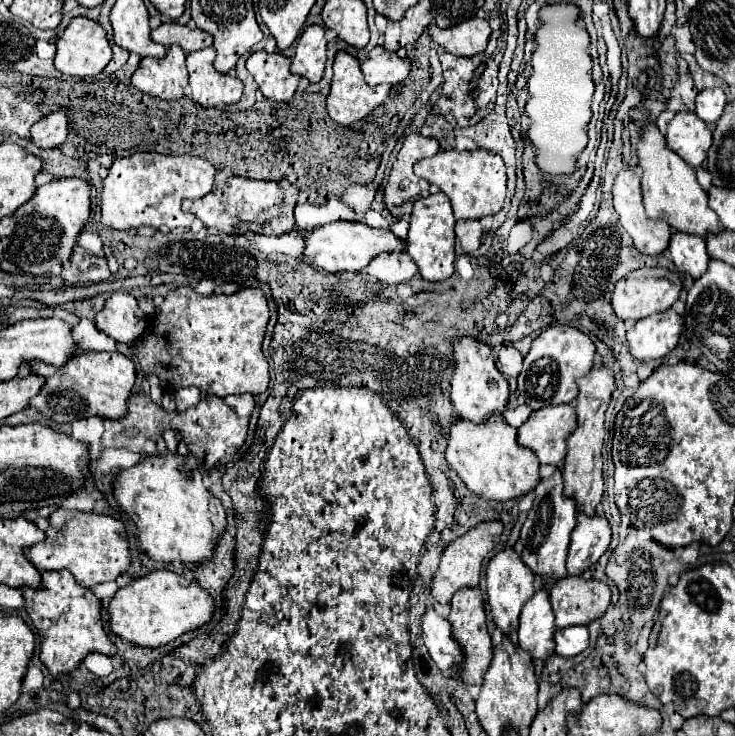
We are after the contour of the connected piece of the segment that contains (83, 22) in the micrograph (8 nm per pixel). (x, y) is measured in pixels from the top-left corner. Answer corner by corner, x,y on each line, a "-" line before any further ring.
75,17
63,35
57,39
57,55
55,55
55,67
65,75
77,75
77,77
93,77
99,75
107,63
111,61
113,51
107,41
105,29
99,25
99,21
87,19
87,17

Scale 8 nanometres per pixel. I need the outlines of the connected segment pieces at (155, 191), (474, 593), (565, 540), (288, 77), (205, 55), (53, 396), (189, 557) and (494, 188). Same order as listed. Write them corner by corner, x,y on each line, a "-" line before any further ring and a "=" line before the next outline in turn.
141,151
129,157
117,157
109,169
109,175
103,179
103,193
101,193
101,223
105,227
111,229
129,229
129,227
189,227
195,219
195,215
191,213
183,213
181,211
181,201
185,197
189,199
197,199
203,197
211,191
213,187
213,177
215,177
215,167
201,157
191,157
191,155
165,155
165,153
157,153
157,151
=
469,587
469,589
459,589
453,599
451,599
451,615
449,623
453,625
453,637
461,643
465,651
465,669
463,669
463,681
465,683
483,683
485,669
491,665
491,655
493,655
493,641
487,633
487,623
485,623
485,605
483,605
483,593
479,587
=
557,471
549,479
541,479
539,485
535,487
535,493
537,493
537,499
533,503
533,509
527,515
527,521
523,523
521,537
515,543
515,551
519,553
523,563
533,571
537,585
549,589
555,581
561,581
563,577
567,577
565,557
569,547
569,535
577,521
577,509
575,509
575,501
563,497
561,471
=
255,51
247,59
247,71
255,77
259,91
267,99
289,101
297,91
299,75
289,73
291,61
281,53
=
207,47
187,55
191,97
203,107
221,107
237,103
243,97
243,85
233,73
219,73
213,67
215,49
=
119,351
111,353
75,353
61,367
29,361
31,373
45,377
45,385
39,395
29,401
29,407
39,411
43,417
53,419
57,423
71,423
77,419
85,419
91,415
121,419
125,415
125,401
135,385
135,365
129,357
=
177,451
145,455
141,463
121,469
113,495
119,507
137,525
141,549
153,561
181,561
201,563
213,557
213,543
225,531
225,509
221,499
211,495
203,485
203,473
193,455
179,455
=
477,149
477,151
439,151
429,159
421,159
415,163
417,177
435,183
451,201
453,213
457,221
467,219
481,219
485,215
495,215
503,207
505,199
505,165
497,153

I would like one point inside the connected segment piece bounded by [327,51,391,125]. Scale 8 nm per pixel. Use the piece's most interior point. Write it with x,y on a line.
350,99

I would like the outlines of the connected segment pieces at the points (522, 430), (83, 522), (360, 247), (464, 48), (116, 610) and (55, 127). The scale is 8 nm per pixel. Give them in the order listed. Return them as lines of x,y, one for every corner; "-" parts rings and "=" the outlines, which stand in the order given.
555,405
533,411
517,429
517,443
535,451
541,463
559,465
567,453
567,437
575,429
575,407
=
57,509
51,515
47,539
25,549
25,555
39,571
61,571
61,569
71,571
75,581
83,587
113,581
117,575
125,573
131,563
127,533
121,521
109,515
81,513
67,509
=
335,221
321,227
315,227
313,231
305,231
305,249
301,253
301,259
309,263
315,269
323,269
329,273
337,271
361,271
371,263
375,255
381,251
399,251
405,249
405,243
395,237
391,231
385,229
373,229
359,221
=
467,19
459,25
439,29
437,25
429,25
429,35
435,43
445,47
449,53
457,57
473,57
485,51
491,27
485,19
=
157,569
135,577
129,585
121,587
113,595
107,613
111,631
121,639
139,647
161,647
189,629
197,629
207,623
213,613
213,599
195,581
167,569
=
63,111
45,115
31,127
31,141
41,149
59,147
67,139
67,117

